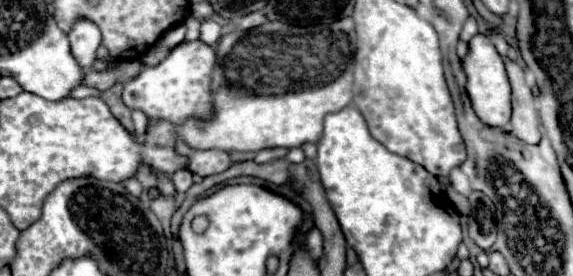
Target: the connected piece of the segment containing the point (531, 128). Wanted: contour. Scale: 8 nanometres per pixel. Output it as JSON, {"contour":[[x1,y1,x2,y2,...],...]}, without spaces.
{"contour":[[502,36,494,38,494,46,498,48,500,56,504,58,506,72,508,72,508,78,512,84,512,134,516,138,524,140,526,144,538,144,542,138,540,120,538,120,538,112,534,108,532,90,528,88,528,84,524,80,524,70,506,56,508,42]]}

